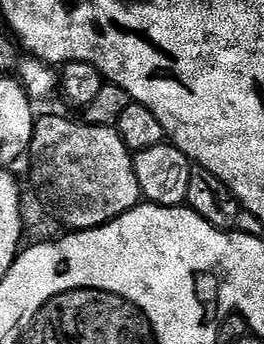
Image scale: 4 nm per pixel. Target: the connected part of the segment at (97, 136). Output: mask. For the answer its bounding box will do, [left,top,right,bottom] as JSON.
[29,116,141,231]

